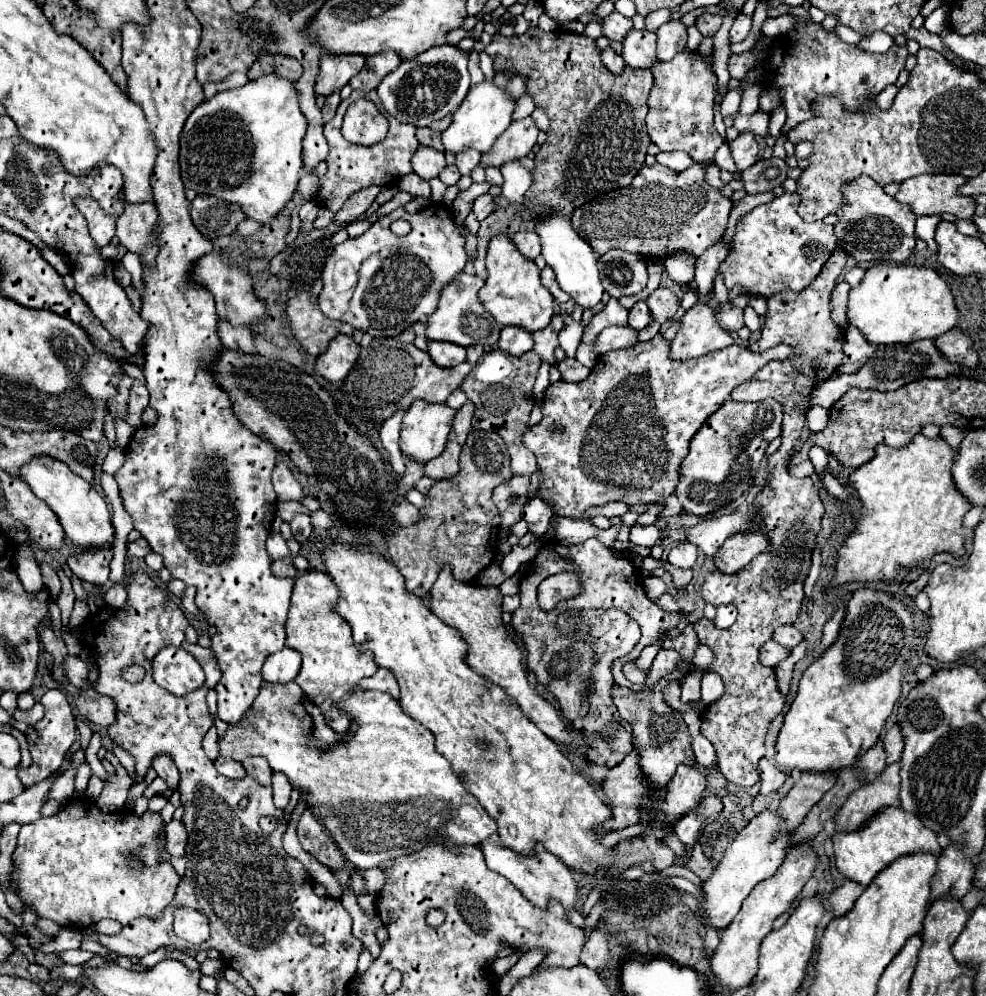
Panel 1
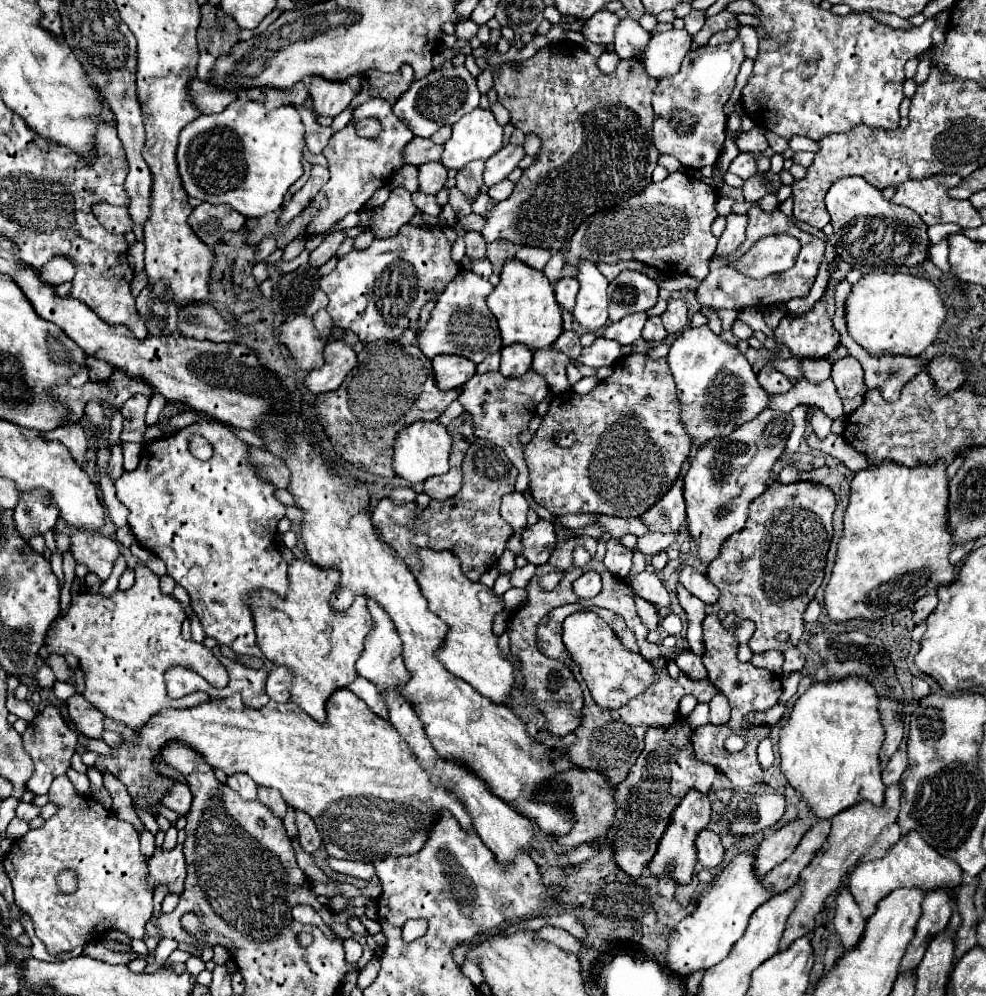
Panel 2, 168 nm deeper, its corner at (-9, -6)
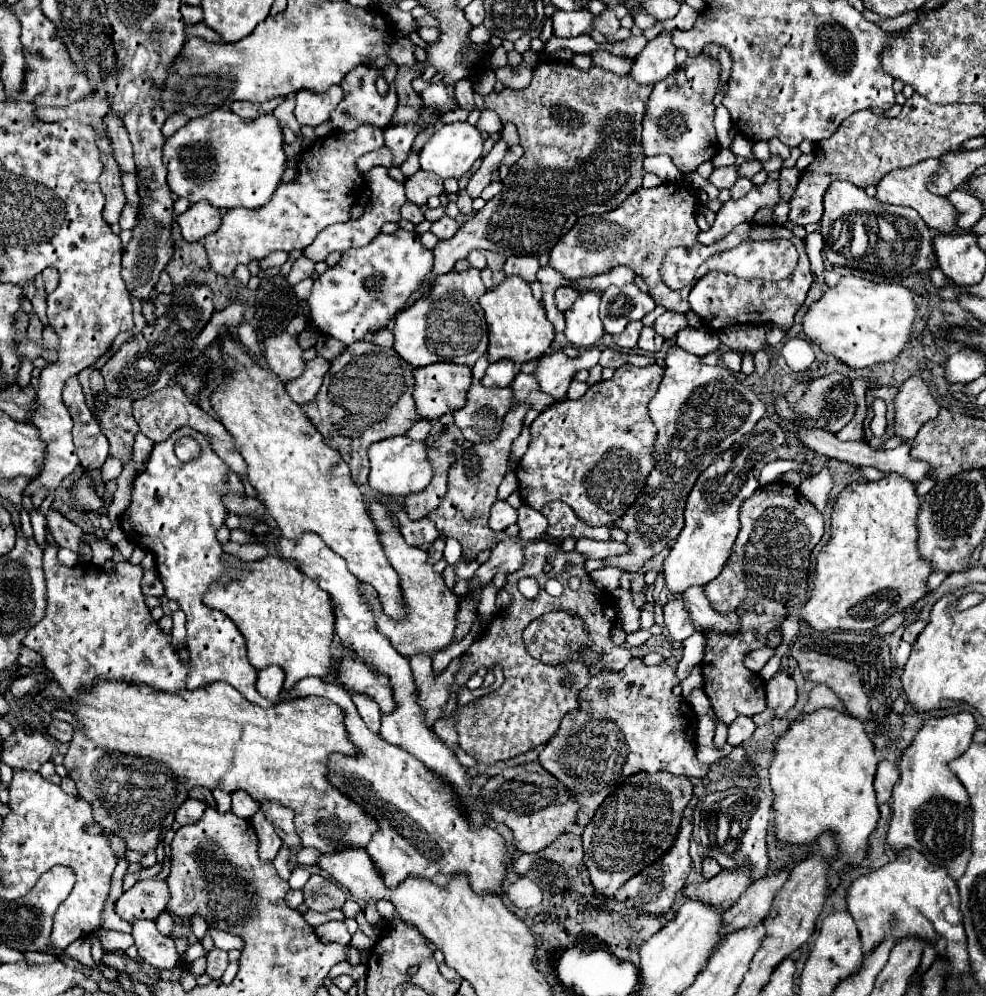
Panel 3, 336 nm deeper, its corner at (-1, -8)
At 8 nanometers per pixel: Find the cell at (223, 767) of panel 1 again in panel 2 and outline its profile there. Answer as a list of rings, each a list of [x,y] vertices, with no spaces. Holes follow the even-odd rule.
[[[245,773],[231,775],[229,781],[227,781],[227,785],[229,785],[231,789],[235,789],[235,791],[239,793],[239,797],[245,799],[245,801],[255,801],[255,799],[257,799],[257,785],[255,785],[253,779],[251,779],[249,775],[245,775]]]

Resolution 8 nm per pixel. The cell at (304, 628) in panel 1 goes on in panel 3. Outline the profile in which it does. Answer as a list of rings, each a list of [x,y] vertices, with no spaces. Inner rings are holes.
[[[225,555],[225,559],[235,567],[247,567],[249,573],[227,585],[213,585],[209,593],[205,593],[203,603],[233,619],[247,641],[249,663],[253,663],[255,669],[279,665],[285,673],[283,689],[287,693],[307,675],[333,675],[335,663],[331,645],[335,633],[335,607],[331,595],[319,589],[313,579],[303,575],[295,561],[269,555],[261,561],[243,565],[231,555]]]

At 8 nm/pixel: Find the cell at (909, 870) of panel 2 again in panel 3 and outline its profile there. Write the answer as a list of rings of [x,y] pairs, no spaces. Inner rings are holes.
[[[911,847],[901,849],[895,861],[857,877],[847,889],[847,909],[861,933],[863,951],[873,949],[887,935],[887,929],[893,929],[897,939],[919,935],[933,941],[937,945],[937,955],[949,961],[947,975],[961,975],[969,971],[967,941],[959,906],[957,883],[951,879],[949,871],[945,867],[931,865]]]

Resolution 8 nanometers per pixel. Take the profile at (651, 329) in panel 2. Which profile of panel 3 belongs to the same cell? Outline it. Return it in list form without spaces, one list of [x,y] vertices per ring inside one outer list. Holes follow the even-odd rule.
[[[643,327],[641,337],[639,337],[639,349],[655,353],[655,351],[661,349],[661,345],[663,345],[663,337],[657,335],[653,327]]]

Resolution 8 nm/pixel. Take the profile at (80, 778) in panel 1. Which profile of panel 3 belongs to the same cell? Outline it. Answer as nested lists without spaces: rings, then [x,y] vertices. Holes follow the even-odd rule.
[[[49,761],[49,763],[41,765],[39,773],[43,775],[43,779],[47,779],[47,781],[51,781],[51,783],[55,783],[55,785],[59,785],[59,783],[61,783],[61,777],[55,773],[55,763],[53,763],[53,761]]]

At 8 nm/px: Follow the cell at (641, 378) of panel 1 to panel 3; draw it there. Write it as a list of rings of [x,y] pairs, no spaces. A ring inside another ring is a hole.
[[[657,363],[647,367],[621,365],[615,369],[613,379],[599,381],[587,389],[587,393],[577,399],[563,399],[549,405],[533,423],[531,423],[531,443],[527,453],[517,465],[519,495],[525,505],[541,511],[551,501],[565,501],[571,505],[575,515],[587,525],[605,525],[615,523],[625,515],[631,503],[641,495],[649,473],[655,469],[655,441],[657,429],[649,417],[649,401],[657,393],[661,383],[663,367]]]

